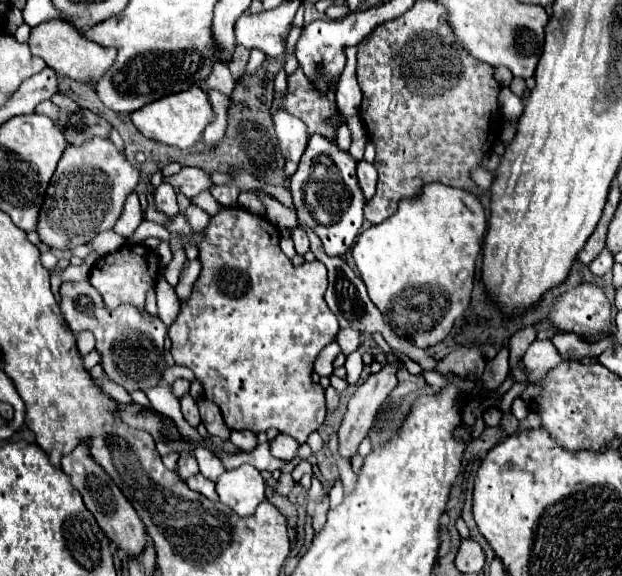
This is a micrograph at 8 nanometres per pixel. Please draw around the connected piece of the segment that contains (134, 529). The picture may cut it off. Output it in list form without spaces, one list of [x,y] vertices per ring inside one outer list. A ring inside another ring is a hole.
[[[81,442],[69,456],[63,456],[61,468],[71,478],[73,488],[77,488],[79,494],[83,496],[83,502],[85,502],[87,510],[95,516],[95,520],[97,520],[99,528],[105,532],[105,536],[111,542],[115,542],[121,550],[125,550],[129,556],[139,556],[143,546],[145,546],[145,526],[143,526],[141,518],[137,516],[135,508],[131,506],[131,502],[125,498],[125,494],[113,484],[111,476],[93,460],[93,456],[89,452],[89,446],[85,442]],[[73,464],[83,466],[81,476],[73,472]]]

